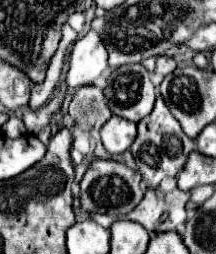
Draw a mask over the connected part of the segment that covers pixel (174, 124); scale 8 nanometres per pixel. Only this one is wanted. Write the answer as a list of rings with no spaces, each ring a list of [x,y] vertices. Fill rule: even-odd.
[[[158,96],[156,104],[154,104],[154,110],[150,112],[150,116],[146,116],[146,120],[138,122],[138,136],[136,136],[136,140],[134,140],[132,148],[130,148],[130,152],[136,158],[138,170],[146,178],[146,184],[150,188],[156,188],[162,178],[176,176],[182,170],[182,166],[186,164],[186,158],[188,158],[188,154],[192,150],[194,150],[194,140],[190,140],[182,132],[178,120],[172,116],[172,112],[164,104],[162,96]]]

